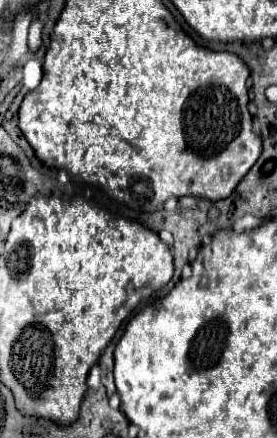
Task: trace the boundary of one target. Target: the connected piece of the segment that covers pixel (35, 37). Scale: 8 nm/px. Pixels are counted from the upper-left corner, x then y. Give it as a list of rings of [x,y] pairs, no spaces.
[[[34,17],[32,25],[30,25],[30,33],[28,33],[28,43],[30,43],[30,53],[34,55],[40,47],[42,47],[42,39],[40,39],[40,29],[42,29],[42,23],[38,21],[38,17]]]

